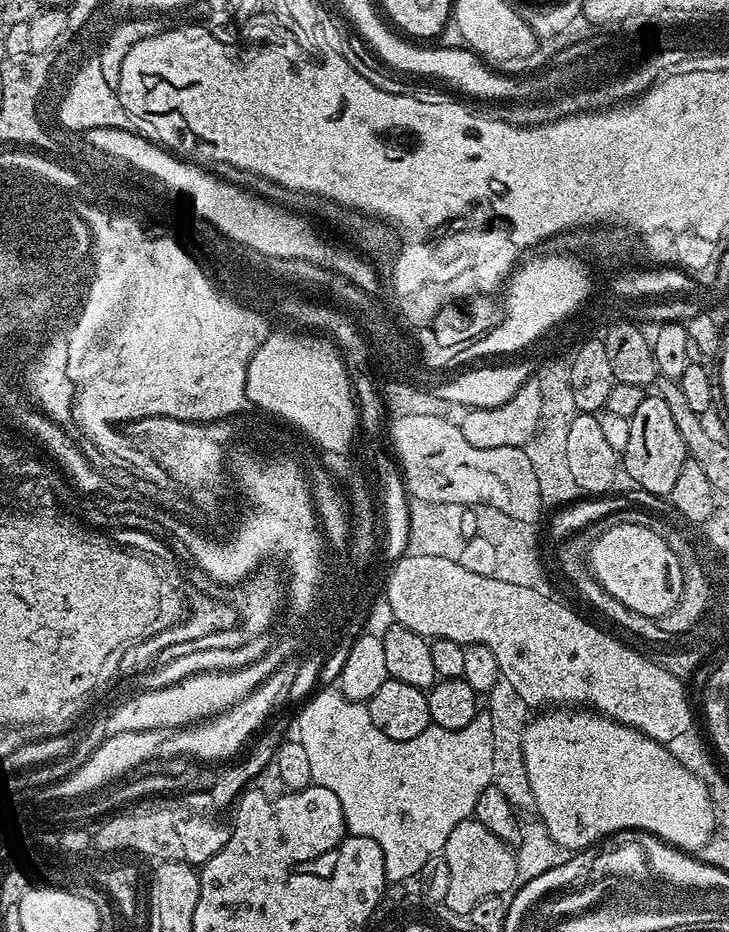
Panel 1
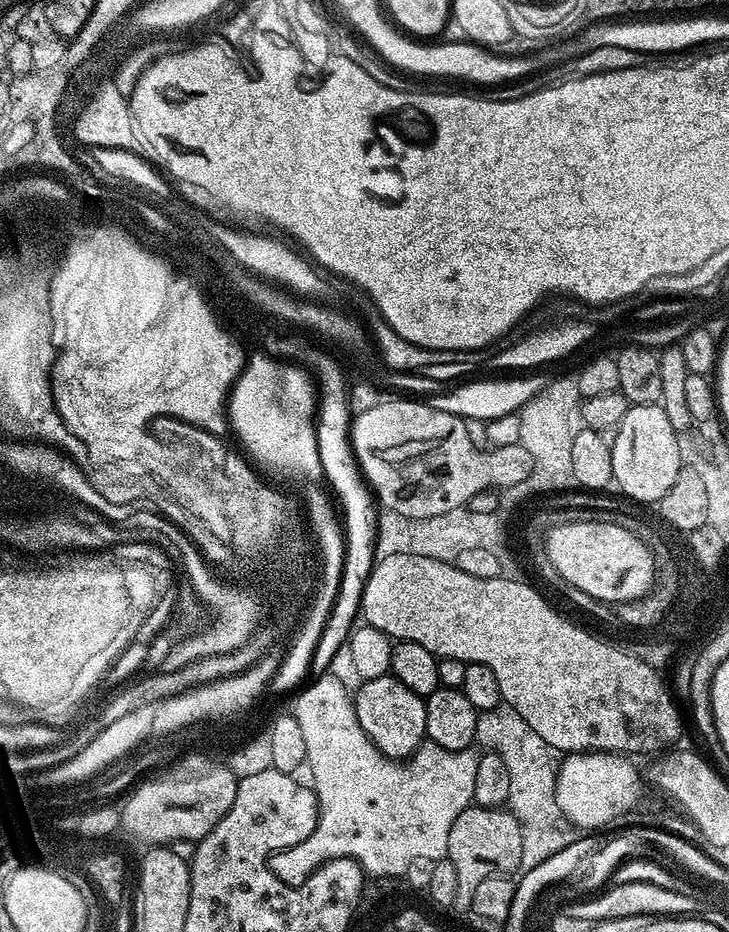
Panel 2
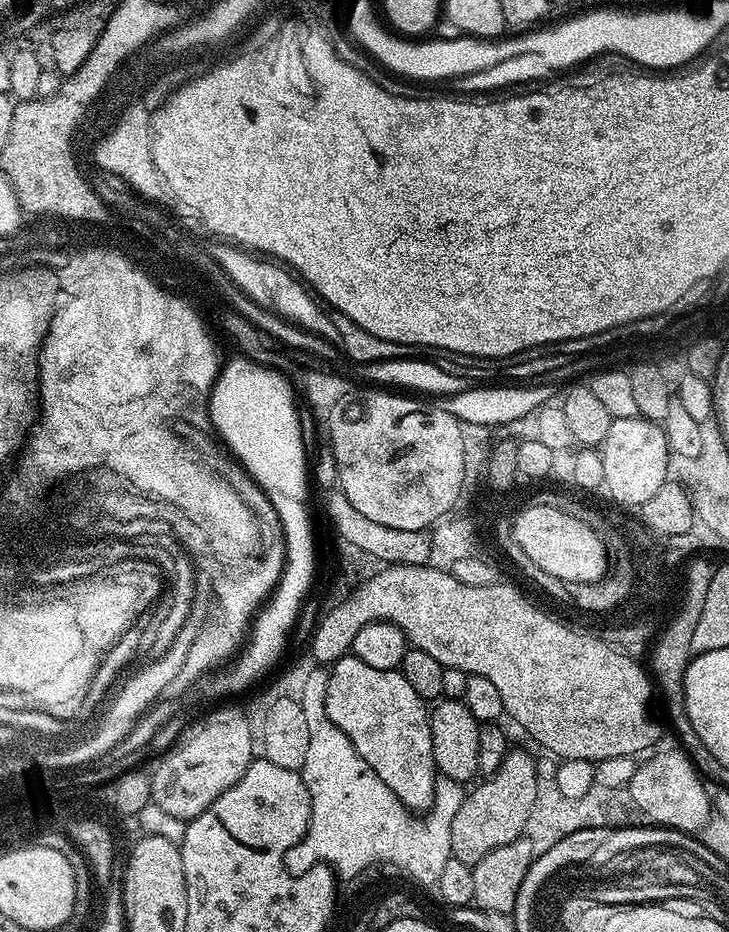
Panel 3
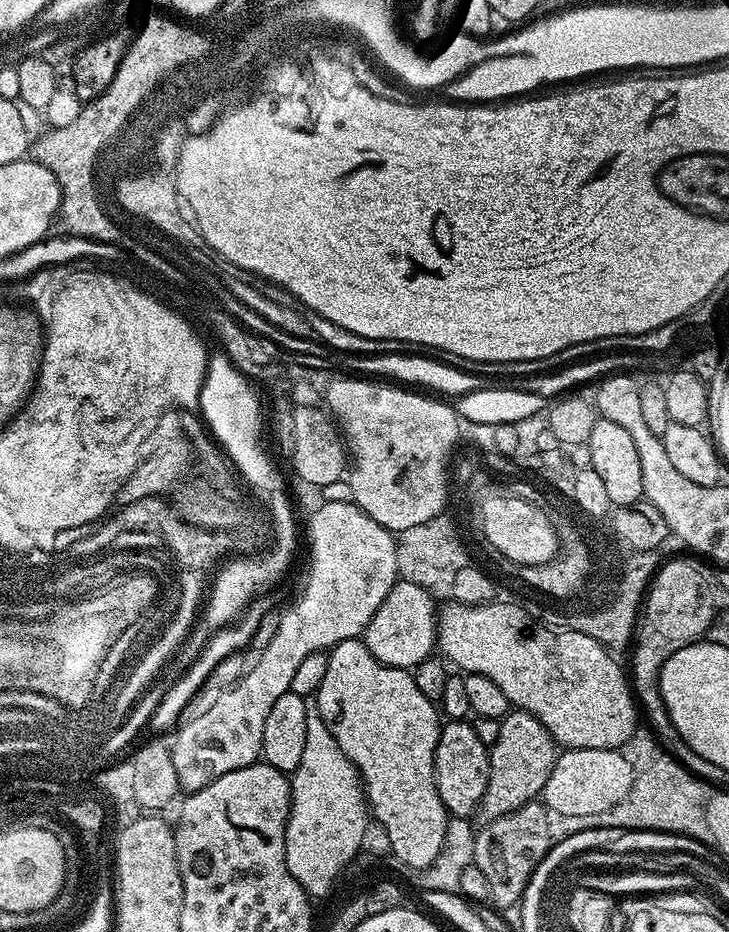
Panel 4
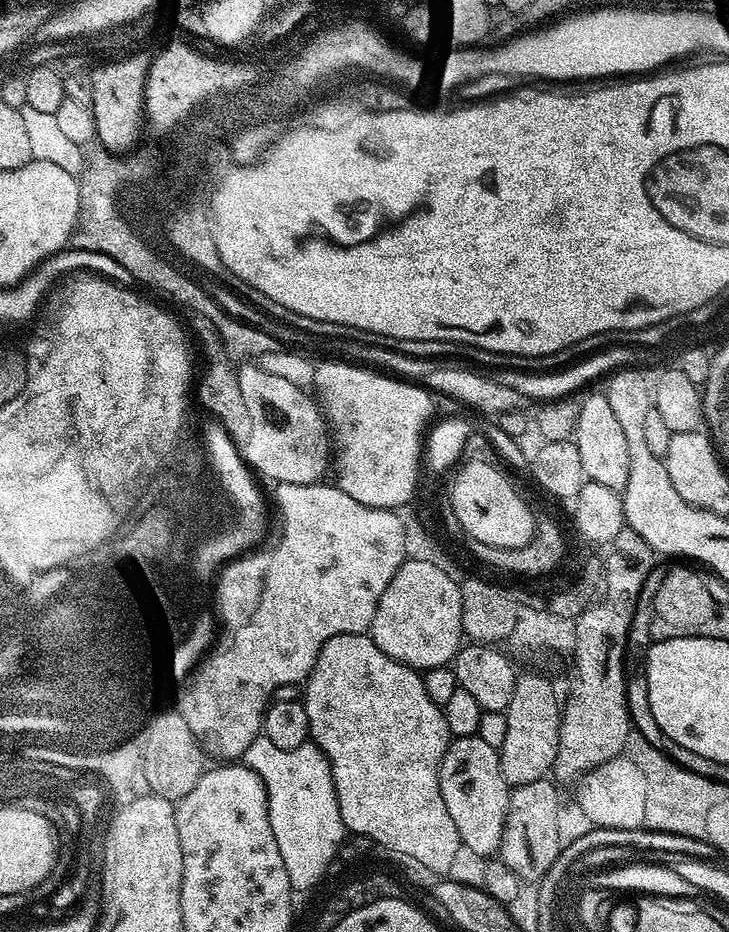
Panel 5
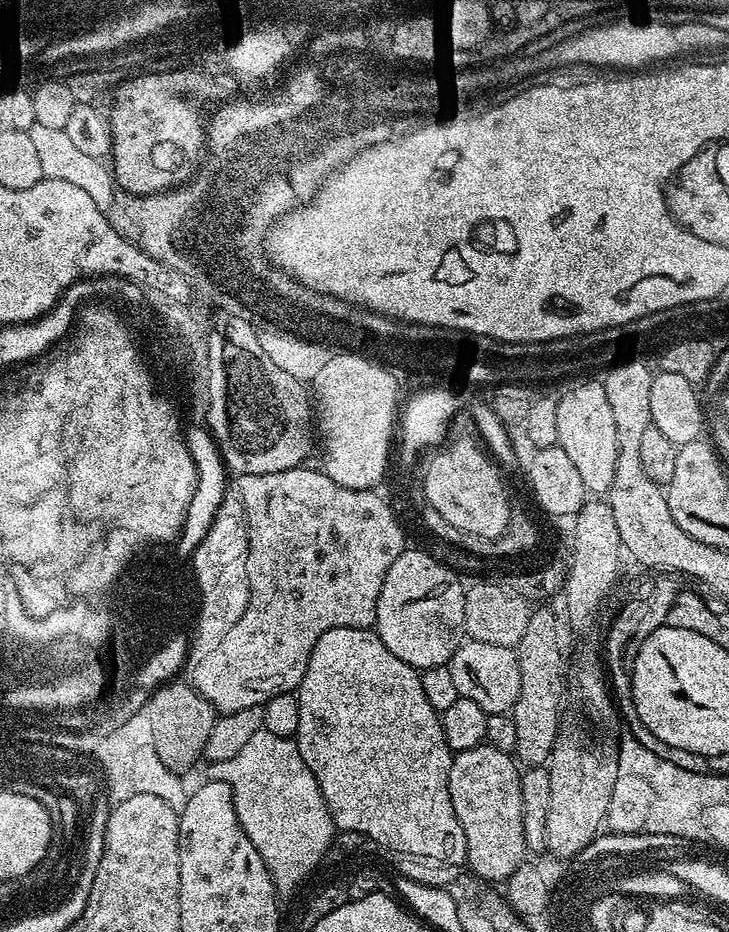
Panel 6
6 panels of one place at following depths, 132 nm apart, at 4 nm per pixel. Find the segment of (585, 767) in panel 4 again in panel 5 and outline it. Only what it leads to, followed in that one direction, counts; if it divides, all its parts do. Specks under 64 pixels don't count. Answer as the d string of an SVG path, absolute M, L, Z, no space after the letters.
M619 755L600 767L587 772L577 783L576 798L581 812L593 827L636 829L644 825L648 805L647 771L633 761L633 757Z

